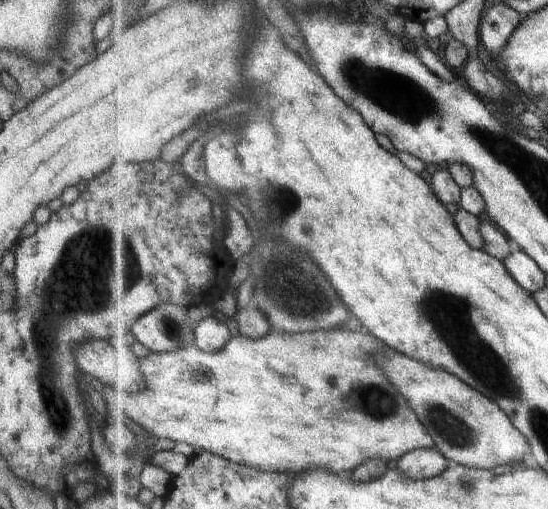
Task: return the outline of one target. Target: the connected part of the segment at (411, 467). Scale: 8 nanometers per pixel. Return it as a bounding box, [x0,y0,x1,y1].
[398,446,449,480]

